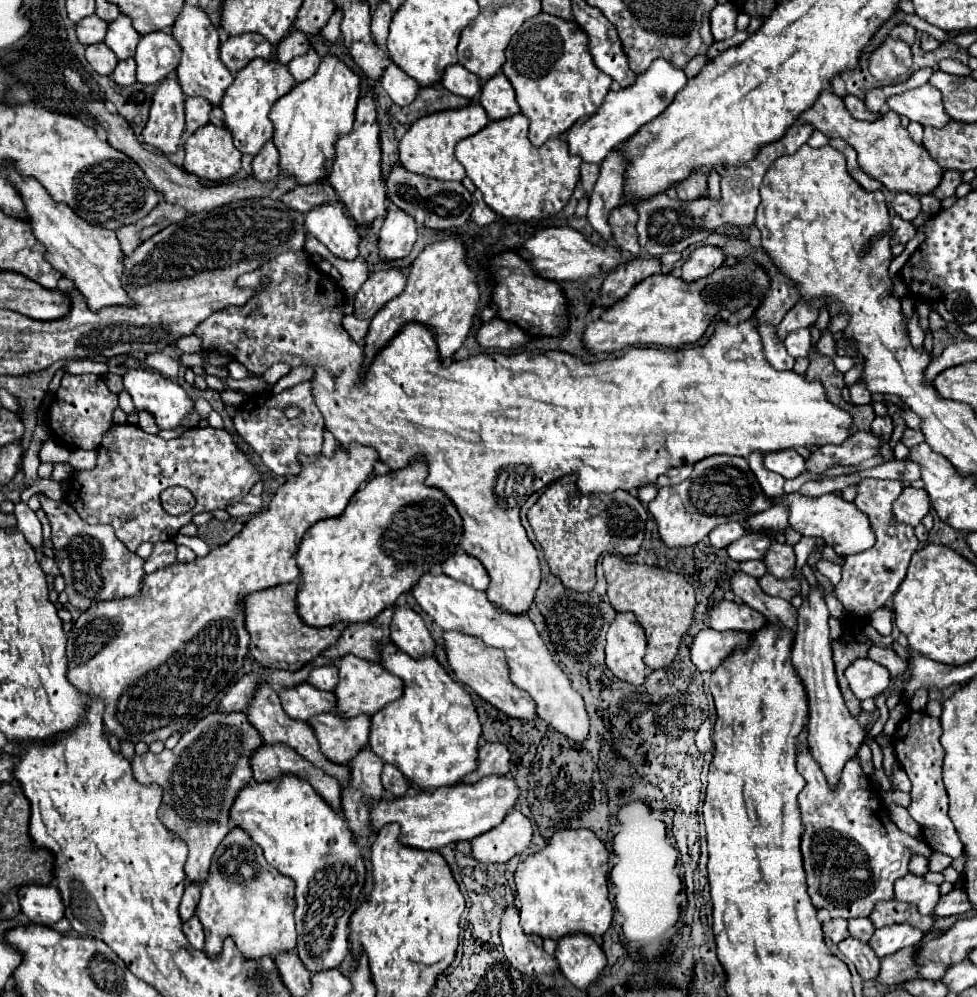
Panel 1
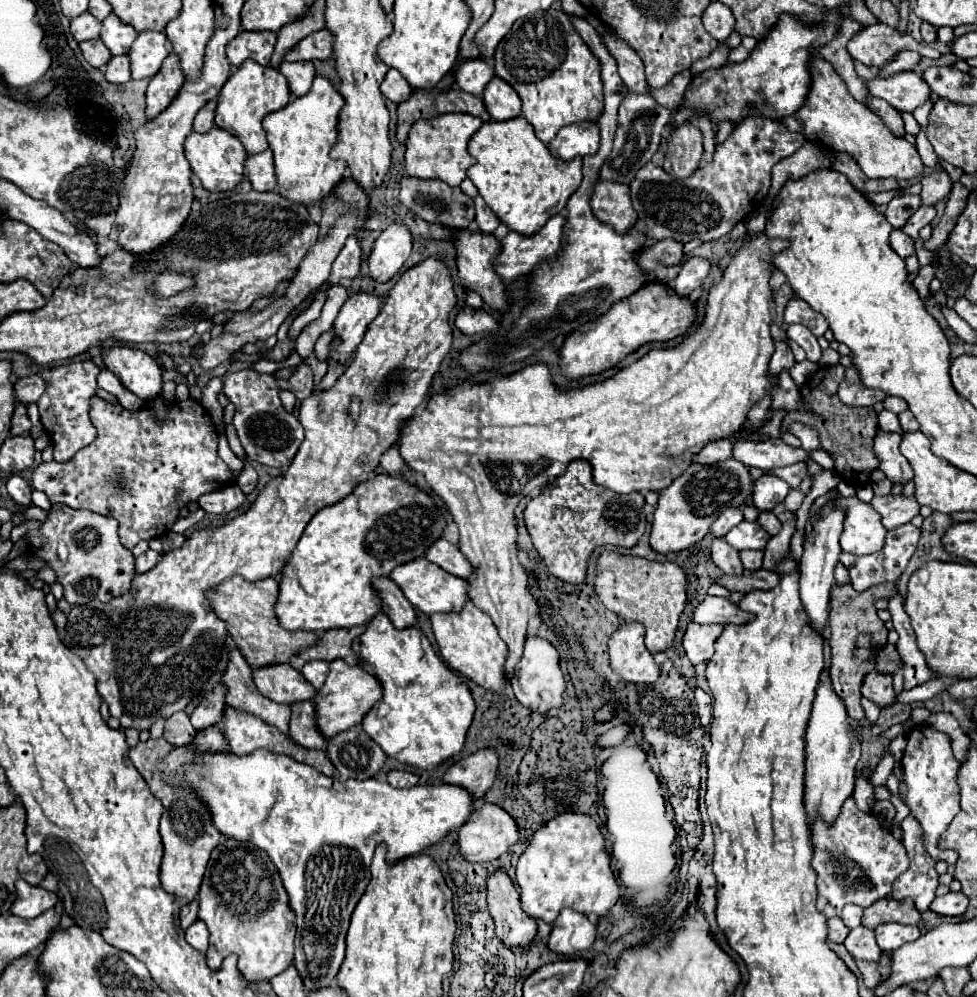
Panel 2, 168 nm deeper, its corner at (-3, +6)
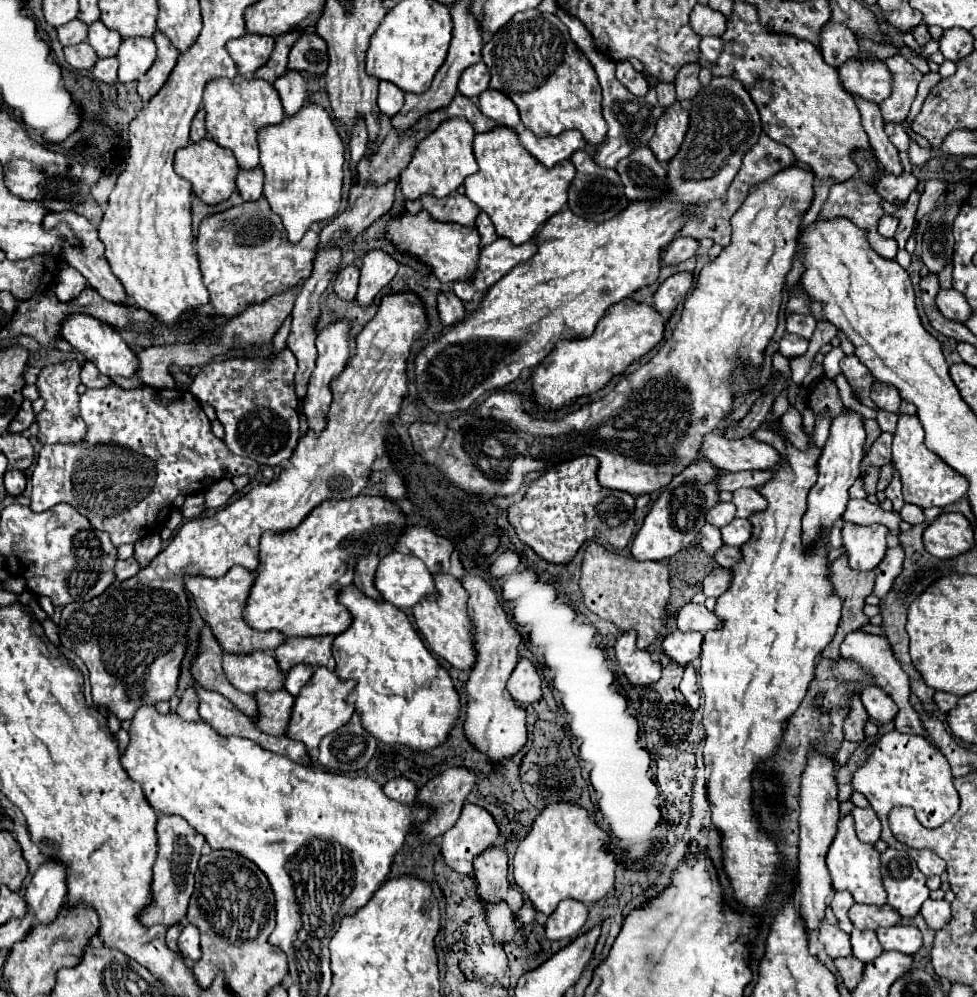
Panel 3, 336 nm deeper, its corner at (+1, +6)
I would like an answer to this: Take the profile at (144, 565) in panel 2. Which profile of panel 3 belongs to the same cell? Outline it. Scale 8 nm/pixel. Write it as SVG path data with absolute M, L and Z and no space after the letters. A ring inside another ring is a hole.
M135 558L117 560L117 564L115 564L115 578L117 578L117 580L129 580L129 578L135 576L137 572L139 572L139 564L135 562Z

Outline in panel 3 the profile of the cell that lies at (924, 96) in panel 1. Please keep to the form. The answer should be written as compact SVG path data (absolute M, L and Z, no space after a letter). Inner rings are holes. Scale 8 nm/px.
M849 58L837 68L843 88L869 102L883 102L891 94L891 72L877 58Z

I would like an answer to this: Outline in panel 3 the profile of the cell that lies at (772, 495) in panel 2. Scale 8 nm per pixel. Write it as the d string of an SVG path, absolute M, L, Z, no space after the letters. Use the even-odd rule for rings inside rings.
M741 488L733 492L733 500L737 506L737 518L749 518L751 514L765 510L765 498L755 488Z

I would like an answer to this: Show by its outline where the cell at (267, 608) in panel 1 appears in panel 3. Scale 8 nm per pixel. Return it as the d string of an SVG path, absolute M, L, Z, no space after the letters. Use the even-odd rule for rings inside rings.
M233 566L225 576L221 578L205 578L205 576L185 576L185 588L191 594L201 618L209 624L213 630L213 636L221 644L223 650L233 654L249 654L253 650L261 652L273 652L285 636L279 632L257 632L251 630L243 620L243 606L245 606L245 594L249 594L251 586L255 582L255 574L247 572L241 566Z

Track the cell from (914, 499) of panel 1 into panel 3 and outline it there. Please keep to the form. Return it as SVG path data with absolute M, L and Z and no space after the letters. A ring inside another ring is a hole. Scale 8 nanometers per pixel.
M849 500L845 514L841 518L843 522L853 522L859 526L883 524L889 530L897 530L901 522L901 516L897 512L883 512L881 506L871 504L869 500Z

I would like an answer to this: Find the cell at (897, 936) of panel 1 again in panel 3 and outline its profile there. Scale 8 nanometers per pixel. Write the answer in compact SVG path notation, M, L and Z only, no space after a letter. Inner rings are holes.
M907 924L879 928L877 938L879 938L879 942L885 950L903 952L903 954L909 954L909 956L915 956L923 946L921 932L915 926L907 926Z

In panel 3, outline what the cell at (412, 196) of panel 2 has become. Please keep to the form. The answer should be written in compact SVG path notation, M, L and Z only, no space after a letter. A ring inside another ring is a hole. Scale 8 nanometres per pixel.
M451 192L447 198L423 196L421 204L433 218L441 222L457 222L461 226L475 226L479 214L479 208L459 192Z

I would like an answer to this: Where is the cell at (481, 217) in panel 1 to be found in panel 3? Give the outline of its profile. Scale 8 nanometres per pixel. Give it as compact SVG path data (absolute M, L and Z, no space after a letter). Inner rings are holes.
M479 212L475 226L477 226L477 232L479 232L479 236L481 236L481 246L487 246L487 244L491 244L491 242L497 240L493 222L489 220L489 216L487 216L485 212Z

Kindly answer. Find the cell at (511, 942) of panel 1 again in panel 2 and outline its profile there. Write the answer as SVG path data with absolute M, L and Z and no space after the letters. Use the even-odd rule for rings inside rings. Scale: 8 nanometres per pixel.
M497 870L495 874L489 876L487 880L487 902L489 902L489 912L495 920L495 932L497 936L501 938L501 942L507 946L507 948L519 948L519 950L529 950L533 946L533 938L537 936L537 920L527 916L523 910L521 910L521 904L519 904L519 892L517 888L513 886L511 878L507 876L505 870Z

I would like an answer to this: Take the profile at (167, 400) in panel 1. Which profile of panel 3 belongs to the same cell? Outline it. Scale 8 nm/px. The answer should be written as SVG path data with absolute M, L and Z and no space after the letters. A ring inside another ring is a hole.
M69 314L63 324L61 324L61 338L67 340L73 348L77 348L89 362L93 362L99 372L107 374L107 376L115 376L115 374L121 374L121 376L133 376L137 374L137 368L139 368L139 362L135 358L135 354L129 350L129 346L125 344L125 340L109 326L109 324L101 324L97 318L89 316L89 314Z

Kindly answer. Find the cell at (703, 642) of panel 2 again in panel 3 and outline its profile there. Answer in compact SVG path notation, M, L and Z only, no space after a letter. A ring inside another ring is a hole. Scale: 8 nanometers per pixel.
M673 630L661 640L661 650L677 664L689 664L701 654L703 636L699 632L681 632Z

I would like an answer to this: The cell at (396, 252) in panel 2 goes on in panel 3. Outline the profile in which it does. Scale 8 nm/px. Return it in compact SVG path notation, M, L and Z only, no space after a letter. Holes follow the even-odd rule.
M371 250L363 258L363 266L361 266L361 278L357 290L359 306L369 306L373 298L393 280L397 268L399 264L389 254L381 250Z

